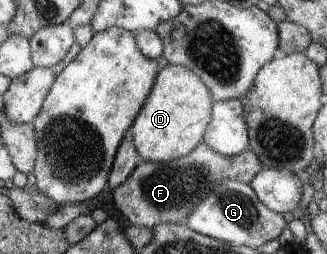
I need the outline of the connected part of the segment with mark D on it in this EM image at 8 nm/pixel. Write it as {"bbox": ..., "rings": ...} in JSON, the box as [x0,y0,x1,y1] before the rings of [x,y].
{"bbox":[129,64,213,163],"rings":[[[173,64],[161,68],[144,106],[129,127],[138,154],[144,161],[165,163],[192,152],[203,142],[213,104],[208,87],[189,68]]]}

